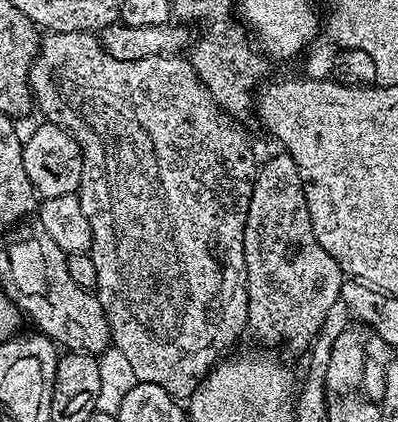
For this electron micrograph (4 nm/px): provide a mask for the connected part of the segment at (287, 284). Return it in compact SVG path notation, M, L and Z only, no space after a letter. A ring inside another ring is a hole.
M278 152L278 155L268 159L265 163L263 161L257 169L252 183L250 206L247 208L246 226L243 227L243 254L245 255L247 270L247 329L249 333L252 332L256 339L270 346L284 344L294 352L307 351L315 341L317 333L320 332L321 326L330 312L330 307L334 306L334 302L337 301L344 275L334 258L322 249L321 243L314 235L313 223L310 222L309 207L306 206L305 190L301 184L301 175L298 174L298 168L295 166L294 160L285 152Z

